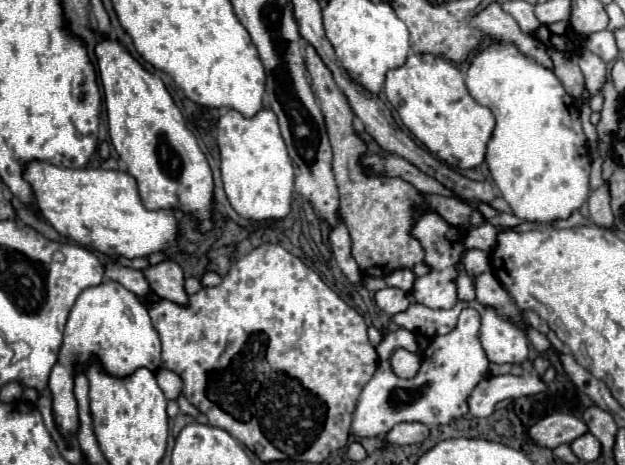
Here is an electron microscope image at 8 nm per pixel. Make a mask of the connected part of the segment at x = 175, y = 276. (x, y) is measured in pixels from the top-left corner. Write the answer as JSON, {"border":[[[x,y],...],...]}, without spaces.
{"border":[[[164,260],[156,266],[148,266],[144,270],[144,276],[150,284],[150,288],[166,300],[172,300],[176,304],[186,304],[188,294],[184,292],[184,276],[182,268],[174,260]]]}

